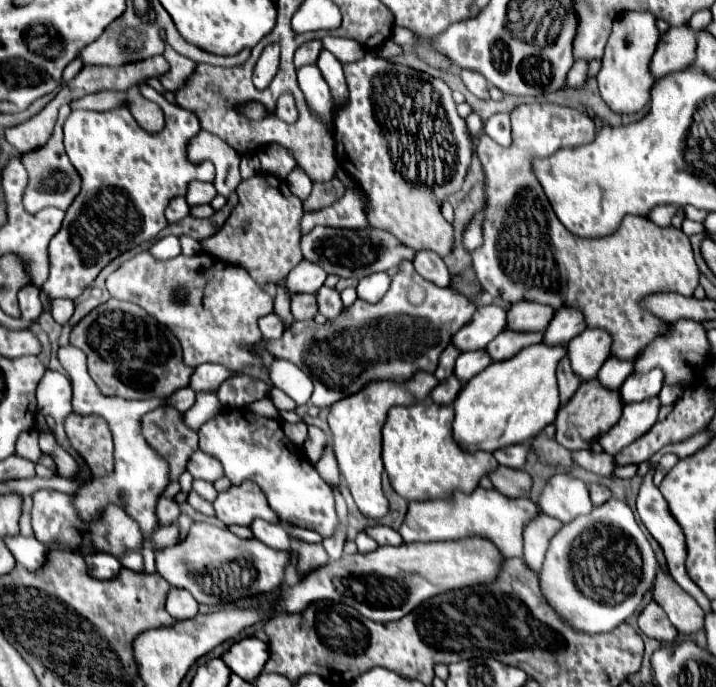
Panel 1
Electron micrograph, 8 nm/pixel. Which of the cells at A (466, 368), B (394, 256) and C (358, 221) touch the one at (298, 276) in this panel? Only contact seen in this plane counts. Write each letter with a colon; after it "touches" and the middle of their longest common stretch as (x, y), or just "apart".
A: apart
B: touches (316, 264)
C: apart

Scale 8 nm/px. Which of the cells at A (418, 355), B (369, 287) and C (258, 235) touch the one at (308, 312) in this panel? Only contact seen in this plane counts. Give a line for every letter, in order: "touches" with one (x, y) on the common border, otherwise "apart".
A: touches (305, 320)
B: apart
C: apart

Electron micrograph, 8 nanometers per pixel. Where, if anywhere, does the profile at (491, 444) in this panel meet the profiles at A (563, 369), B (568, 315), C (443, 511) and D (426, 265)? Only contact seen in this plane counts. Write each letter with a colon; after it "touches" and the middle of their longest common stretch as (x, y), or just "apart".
A: touches (557, 380)
B: touches (553, 345)
C: apart
D: apart

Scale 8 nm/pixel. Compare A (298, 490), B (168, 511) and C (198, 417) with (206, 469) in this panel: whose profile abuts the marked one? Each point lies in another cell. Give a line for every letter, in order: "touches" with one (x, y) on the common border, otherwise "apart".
A: touches (215, 457)
B: apart
C: apart

